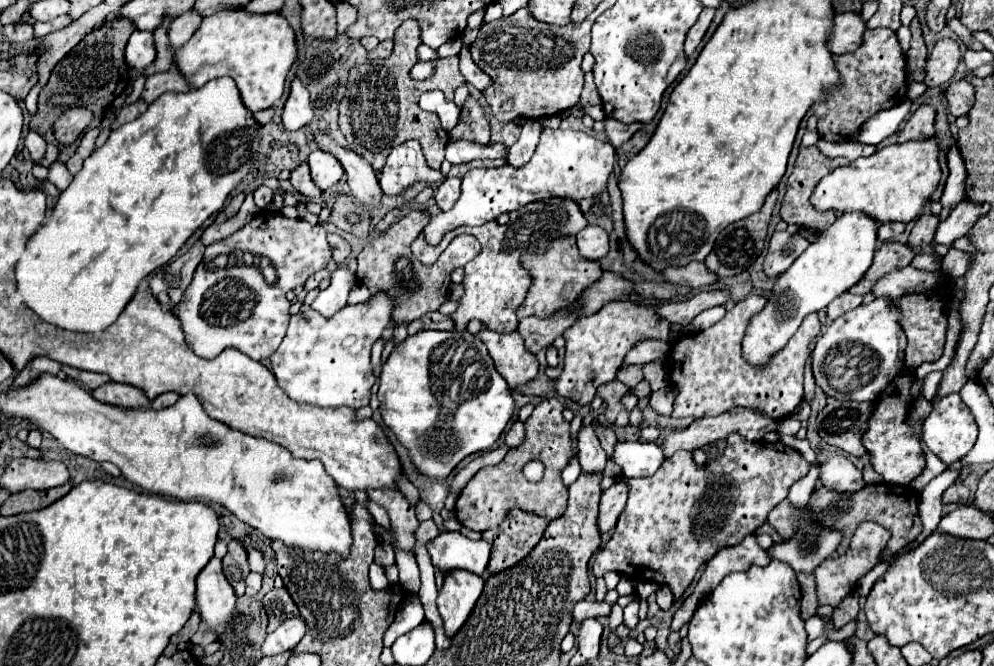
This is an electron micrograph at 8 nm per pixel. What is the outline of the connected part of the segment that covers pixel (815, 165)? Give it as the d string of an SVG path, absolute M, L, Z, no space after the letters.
M810 146L810 148L800 148L800 154L798 154L798 160L796 160L796 166L794 166L794 172L792 176L788 178L788 190L786 190L786 196L784 196L784 202L782 202L782 208L780 208L780 216L784 222L788 224L798 224L802 228L808 228L812 232L824 232L834 220L836 220L836 212L818 212L812 204L810 204L810 196L816 188L816 184L826 176L830 174L834 168L838 166L846 166L848 164L848 158L826 158L820 154L820 150L816 146Z

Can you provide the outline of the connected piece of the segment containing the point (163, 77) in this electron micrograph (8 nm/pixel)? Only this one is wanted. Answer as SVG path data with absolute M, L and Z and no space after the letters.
M174 64L174 68L170 68L170 72L146 76L146 86L144 86L144 92L140 98L150 104L164 92L186 92L186 90L190 90L190 86L188 86L186 78L182 76L182 72L178 70L178 66Z

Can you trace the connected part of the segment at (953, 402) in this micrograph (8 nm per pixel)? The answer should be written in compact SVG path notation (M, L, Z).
M958 394L944 396L932 410L932 414L924 420L924 442L926 446L944 462L952 464L956 460L962 460L974 446L978 436L978 426L970 410L964 406Z

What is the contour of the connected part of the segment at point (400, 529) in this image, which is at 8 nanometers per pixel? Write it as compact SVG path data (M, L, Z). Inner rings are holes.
M384 488L370 490L366 494L370 496L370 500L374 500L382 508L386 508L390 522L392 522L392 532L394 532L394 540L396 540L398 548L414 556L416 528L420 522L416 520L414 508L408 504L404 494L398 490L384 490Z

